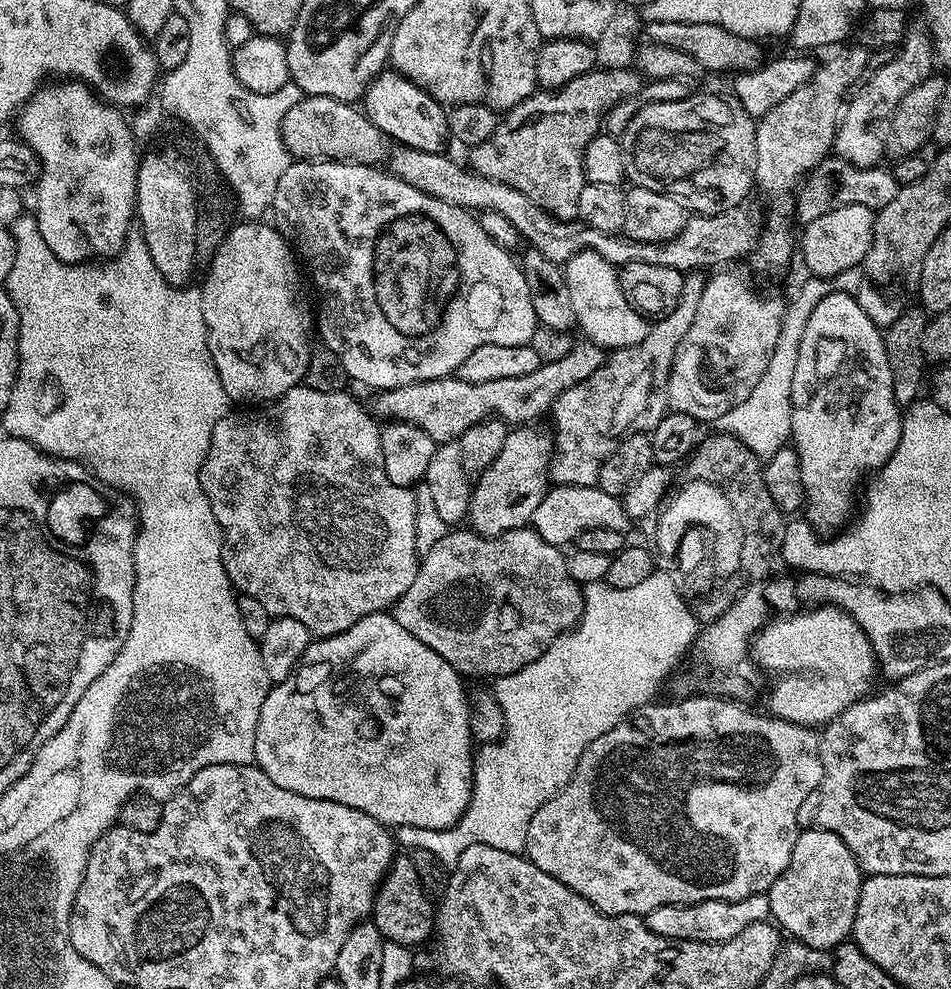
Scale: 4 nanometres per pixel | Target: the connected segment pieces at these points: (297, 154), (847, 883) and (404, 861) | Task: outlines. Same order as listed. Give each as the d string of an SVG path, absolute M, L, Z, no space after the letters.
M304 96L280 123L282 142L296 160L337 160L343 164L379 165L389 155L390 141L355 103L325 96Z
M805 828L794 842L794 854L790 854L790 866L786 866L784 873L776 879L774 886L770 886L766 893L771 919L791 939L800 940L813 953L824 951L827 953L851 937L858 910L861 883L862 873L858 862L854 854L850 854L846 842L838 838L838 834L830 834L830 830Z
M408 854L393 855L388 873L384 875L380 889L372 903L370 922L384 935L385 941L398 946L415 949L424 939L431 937L434 932L434 900L423 888L418 873Z

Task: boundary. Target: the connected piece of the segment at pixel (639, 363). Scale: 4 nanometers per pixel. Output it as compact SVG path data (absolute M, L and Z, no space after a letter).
M703 271L687 273L678 306L674 306L670 314L659 317L642 342L615 349L605 359L604 365L594 370L590 378L586 378L586 382L570 386L570 390L562 393L552 404L550 480L553 485L590 487L599 481L600 467L604 465L606 458L610 458L620 441L629 435L633 427L631 424L647 410L656 383L659 380L660 383L667 381L674 354L682 338L686 338L686 330L694 326L694 314L698 310L698 302L702 302L705 283Z

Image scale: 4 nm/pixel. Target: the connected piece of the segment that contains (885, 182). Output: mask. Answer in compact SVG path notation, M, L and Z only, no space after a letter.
M829 158L814 166L800 181L795 193L796 216L801 225L806 225L814 222L814 218L822 218L822 214L830 214L830 210L838 210L838 206L866 206L877 213L894 199L897 187L887 167L859 168L845 160Z

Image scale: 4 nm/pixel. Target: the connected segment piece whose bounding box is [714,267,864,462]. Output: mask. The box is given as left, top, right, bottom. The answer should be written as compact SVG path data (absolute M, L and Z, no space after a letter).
M863 267L851 268L837 276L827 278L808 278L808 281L796 292L796 297L787 301L782 330L778 330L778 342L774 345L774 354L770 354L770 366L766 366L766 374L762 374L758 386L750 390L746 402L738 402L726 414L722 414L714 422L715 427L729 436L736 436L738 442L750 446L754 455L766 462L778 450L789 443L792 436L792 387L798 384L798 373L802 368L802 349L804 347L804 331L810 314L814 314L814 306L826 298L831 292L856 293L862 286Z

